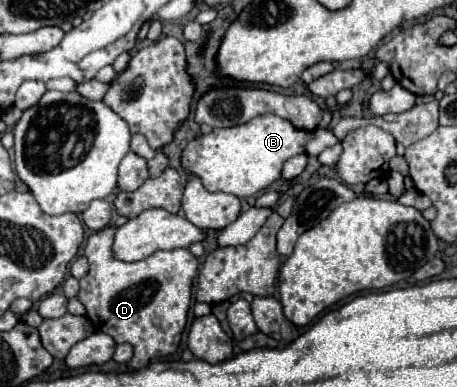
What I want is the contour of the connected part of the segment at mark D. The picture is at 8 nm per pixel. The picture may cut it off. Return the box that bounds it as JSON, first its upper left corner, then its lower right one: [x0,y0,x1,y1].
[79,227,199,369]

